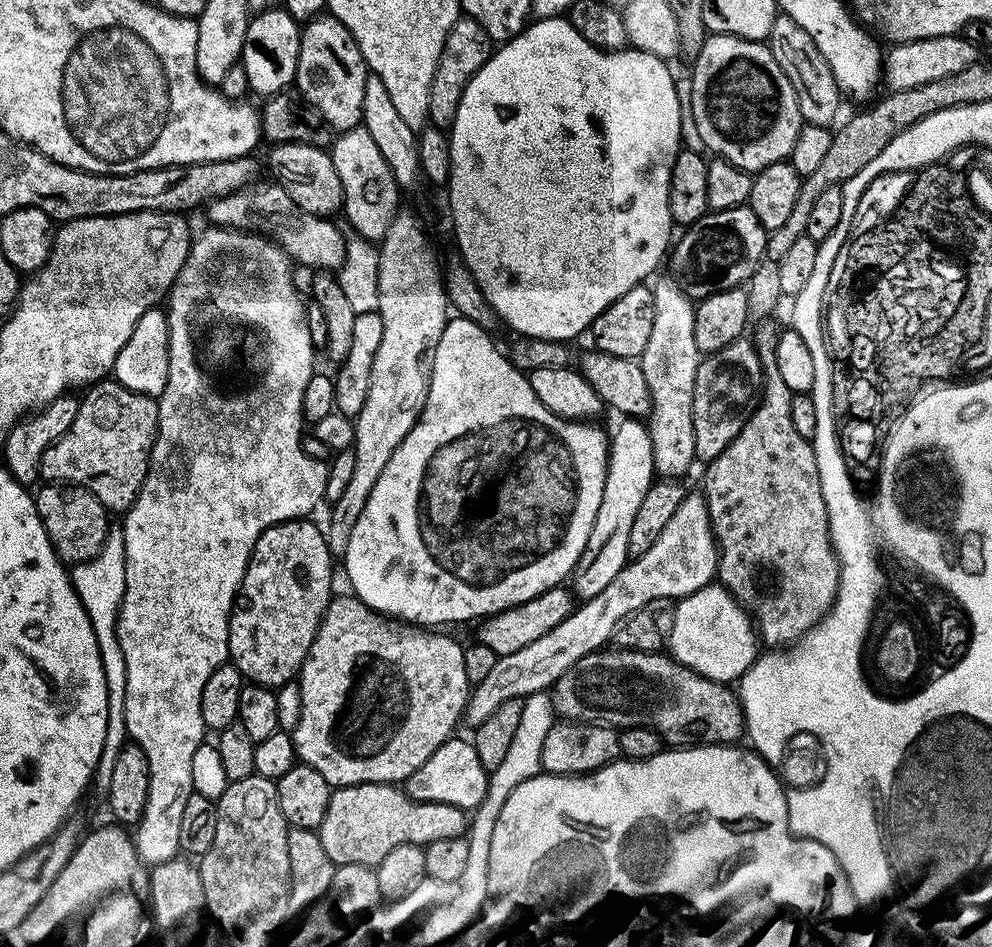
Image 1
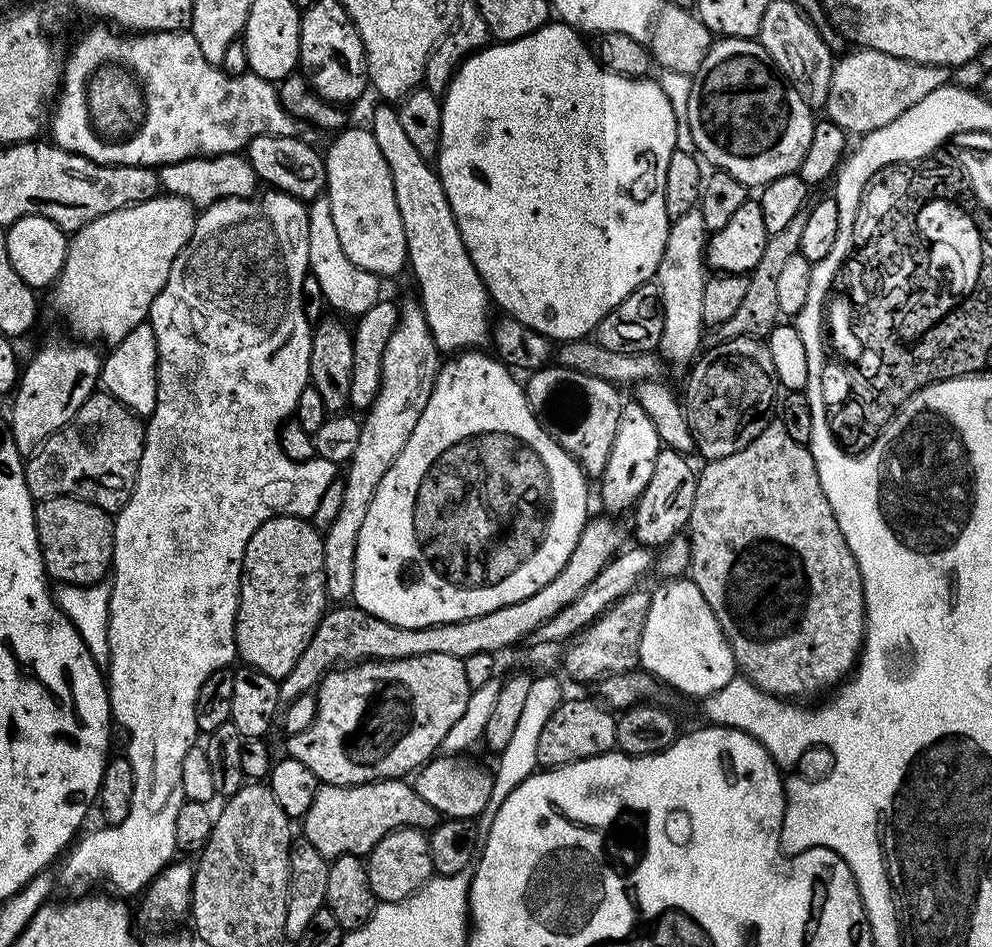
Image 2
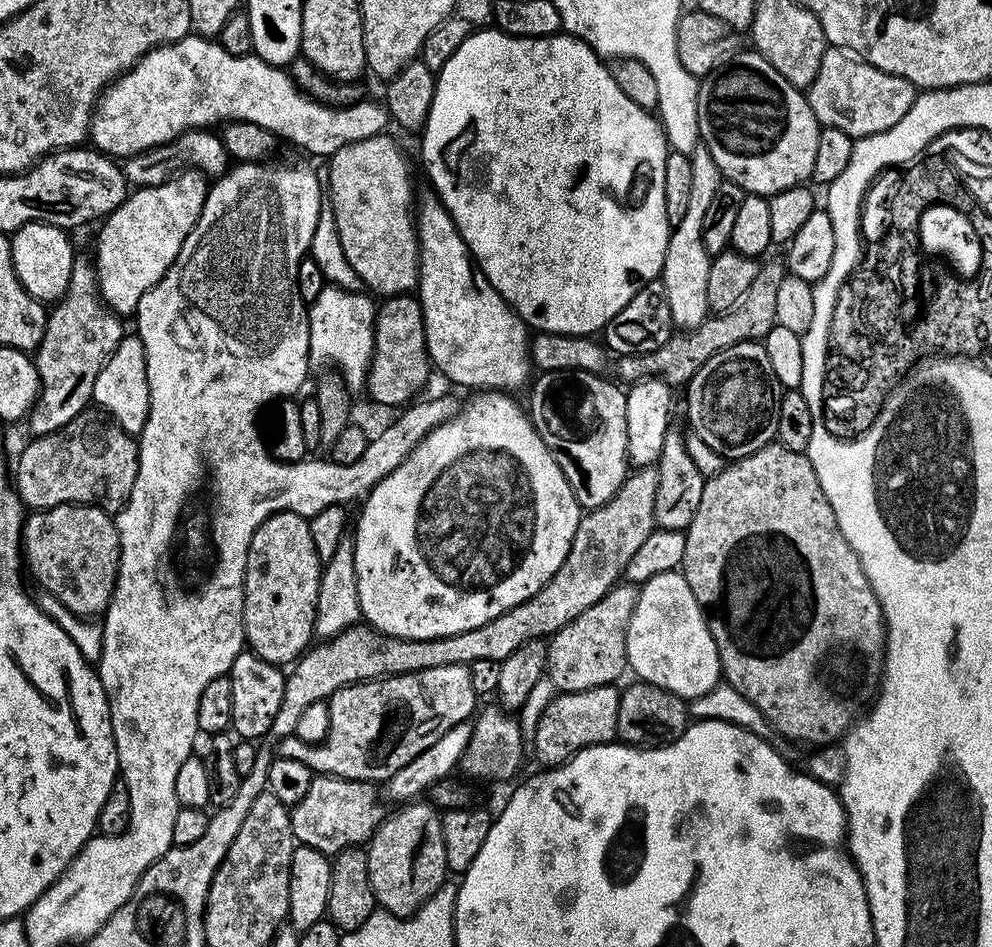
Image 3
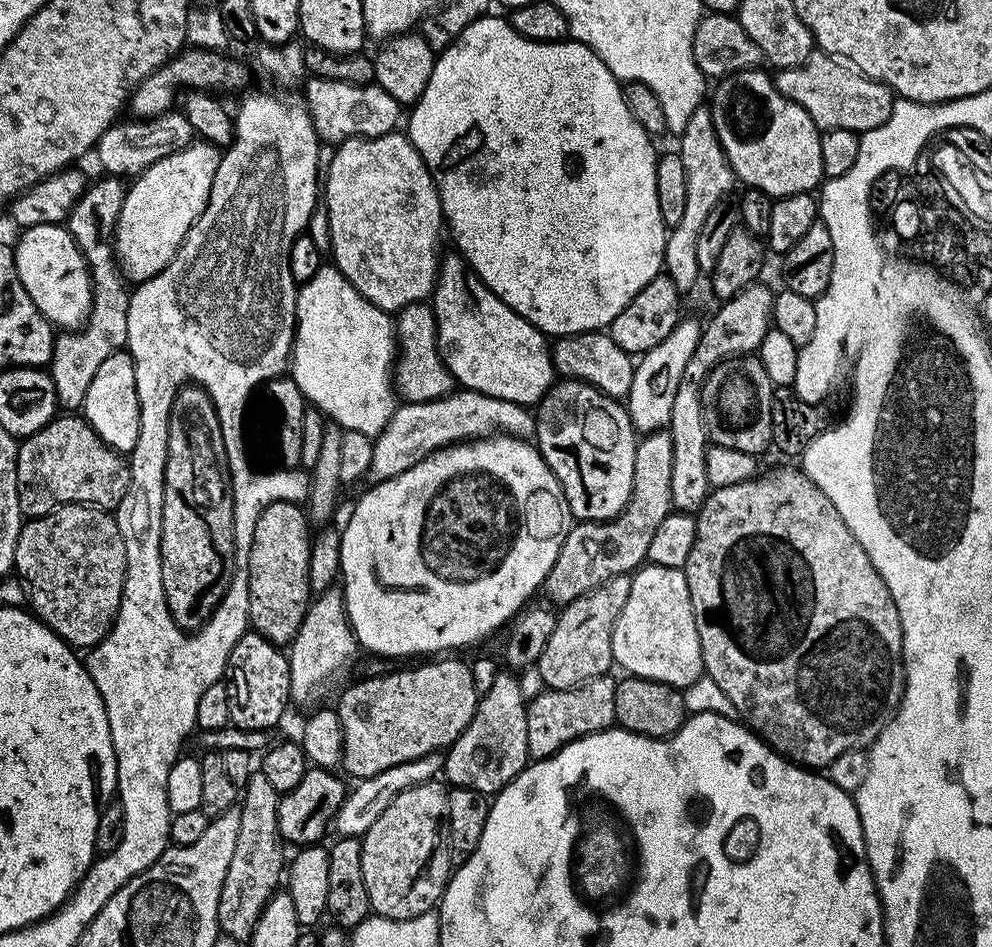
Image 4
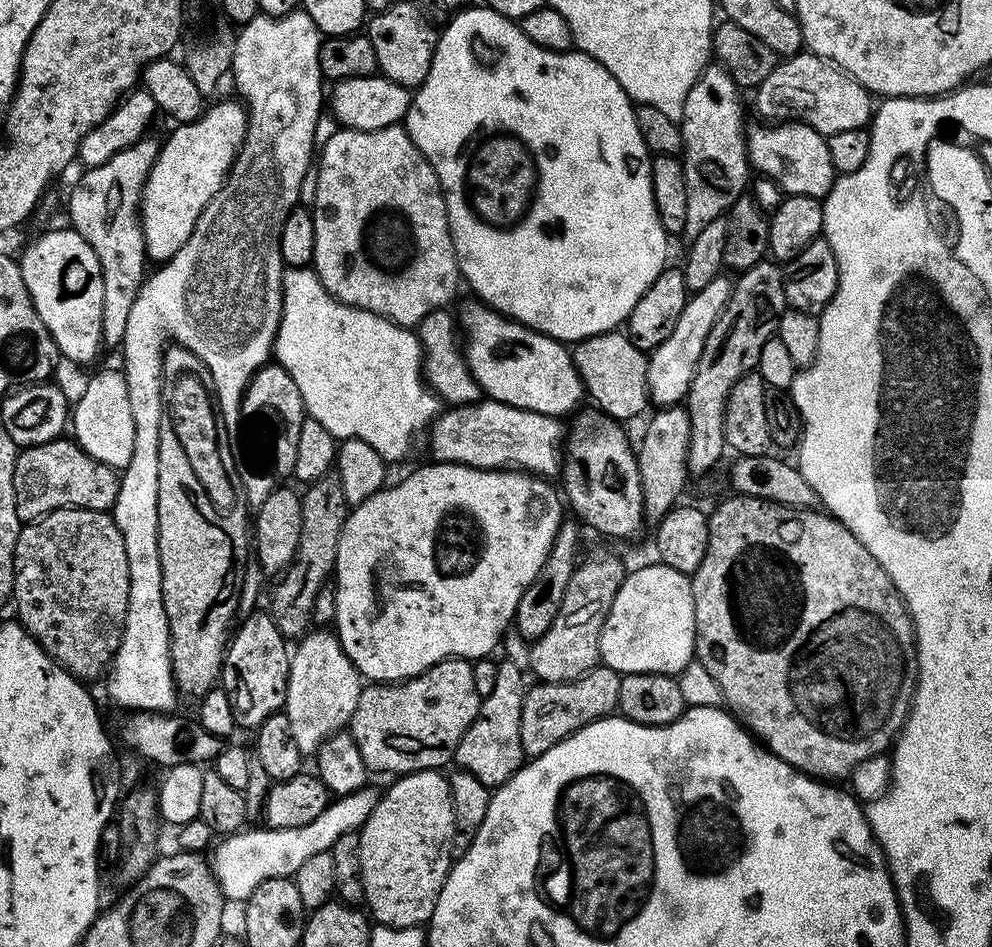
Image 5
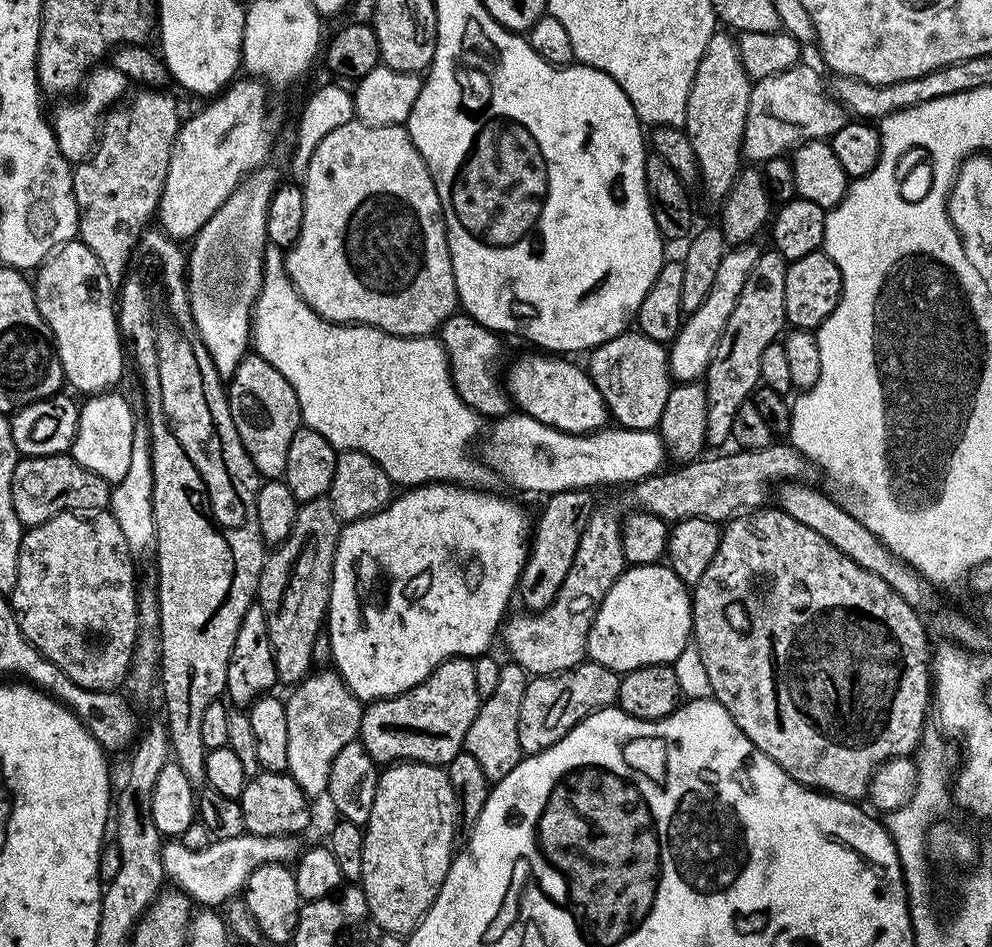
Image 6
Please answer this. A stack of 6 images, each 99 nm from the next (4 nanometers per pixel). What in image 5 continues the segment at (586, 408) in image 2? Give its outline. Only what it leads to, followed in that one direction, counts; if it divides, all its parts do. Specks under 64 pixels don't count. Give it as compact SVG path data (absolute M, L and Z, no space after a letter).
M599 410L584 411L575 413L576 421L572 428L570 424L562 448L562 492L567 507L571 511L573 508L581 516L579 519L594 531L628 540L638 535L640 527L646 524L642 478L638 474L633 445L628 445L628 436L620 429L623 427L611 416Z

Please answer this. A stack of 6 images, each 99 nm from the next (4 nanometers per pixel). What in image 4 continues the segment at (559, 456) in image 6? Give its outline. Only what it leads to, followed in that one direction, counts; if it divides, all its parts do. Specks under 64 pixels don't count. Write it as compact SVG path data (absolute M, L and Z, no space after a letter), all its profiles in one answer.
M453 390L448 396L443 396L430 402L418 402L417 404L401 403L397 407L395 414L390 418L390 422L384 427L383 432L375 437L372 449L374 458L372 465L368 468L367 479L372 482L389 480L422 462L440 448L449 448L452 444L462 444L469 440L478 440L493 434L503 434L506 436L518 436L528 438L536 431L536 421L533 413L523 404L506 402L502 398L490 398L481 392L469 392L467 390Z

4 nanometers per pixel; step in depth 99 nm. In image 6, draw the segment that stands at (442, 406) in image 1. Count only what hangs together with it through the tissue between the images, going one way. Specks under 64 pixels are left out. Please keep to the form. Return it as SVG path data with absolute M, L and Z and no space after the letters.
M422 484L409 487L395 497L381 512L370 514L361 520L345 523L340 530L340 541L336 547L334 570L332 571L332 589L326 627L330 634L332 661L335 671L340 673L346 686L362 702L385 700L388 696L397 696L414 686L421 684L443 660L454 656L475 658L489 651L492 639L497 639L506 617L509 615L508 603L514 600L518 592L520 575L524 561L528 558L530 547L530 524L524 521L524 512L512 500L504 496L495 496L492 490L477 490L472 486L458 484Z

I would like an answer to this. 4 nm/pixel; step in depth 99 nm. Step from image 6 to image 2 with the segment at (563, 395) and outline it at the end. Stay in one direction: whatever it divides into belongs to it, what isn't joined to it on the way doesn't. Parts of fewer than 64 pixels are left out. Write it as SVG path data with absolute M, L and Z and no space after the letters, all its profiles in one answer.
M384 107L388 108L373 110L370 130L374 134L374 142L378 142L378 150L382 150L382 158L386 158L386 166L390 166L390 178L394 182L394 202L398 202L398 214L402 214L402 230L406 234L407 267L410 272L412 268L412 276L416 279L416 288L420 291L418 303L430 326L430 334L437 348L444 354L479 349L487 345L490 340L488 291L462 242L462 234L456 225L454 210L446 198L446 190L440 181L439 171L429 160L422 158L422 154L418 154L417 148L410 143L410 137L402 130L402 122L398 122L396 108Z

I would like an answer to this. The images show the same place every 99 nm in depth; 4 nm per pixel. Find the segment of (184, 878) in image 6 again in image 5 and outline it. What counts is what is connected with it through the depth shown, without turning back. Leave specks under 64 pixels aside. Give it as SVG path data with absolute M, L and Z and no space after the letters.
M365 786L354 794L337 796L314 818L314 822L306 822L306 826L290 826L289 828L249 827L247 830L233 832L225 836L211 849L210 867L212 876L224 895L225 901L240 900L246 902L262 882L270 878L295 877L298 866L307 862L313 854L331 852L334 842L342 838L342 834L359 832L361 826L370 818L374 806L380 801L379 787Z

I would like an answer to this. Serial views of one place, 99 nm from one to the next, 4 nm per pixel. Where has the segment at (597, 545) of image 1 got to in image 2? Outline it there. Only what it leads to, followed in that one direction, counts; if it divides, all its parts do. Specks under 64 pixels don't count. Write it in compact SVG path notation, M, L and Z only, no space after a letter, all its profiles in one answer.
M638 402L631 403L620 409L618 434L614 434L614 446L610 446L606 466L598 480L600 500L612 512L627 513L635 505L642 490L646 490L646 482L654 475L654 458L658 458L662 447L658 430L654 430L654 422L650 422L646 410Z

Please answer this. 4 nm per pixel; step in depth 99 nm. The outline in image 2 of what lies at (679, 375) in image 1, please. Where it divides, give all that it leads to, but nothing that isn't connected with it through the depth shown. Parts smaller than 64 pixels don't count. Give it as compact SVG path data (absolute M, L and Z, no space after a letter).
M699 207L671 221L666 246L662 250L662 262L654 277L655 283L660 286L660 301L664 311L658 352L667 363L669 360L672 364L691 365L701 351L700 339L706 333L702 318L702 294L706 279L705 247L706 229Z

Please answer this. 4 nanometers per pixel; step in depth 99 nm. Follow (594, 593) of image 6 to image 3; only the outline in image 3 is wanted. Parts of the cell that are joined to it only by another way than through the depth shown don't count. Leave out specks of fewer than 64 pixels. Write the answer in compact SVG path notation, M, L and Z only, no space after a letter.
M627 582L617 583L608 593L590 610L582 610L574 622L562 626L547 641L548 645L548 670L546 678L556 687L557 693L581 692L582 690L594 690L594 686L606 686L616 684L619 676L628 668L628 655L626 654L626 630L630 626L630 618L634 614L634 606L638 606L640 588Z

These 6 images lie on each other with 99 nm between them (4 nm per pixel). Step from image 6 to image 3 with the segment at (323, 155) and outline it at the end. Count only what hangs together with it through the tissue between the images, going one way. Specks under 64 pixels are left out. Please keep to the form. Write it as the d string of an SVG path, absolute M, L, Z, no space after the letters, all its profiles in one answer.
M381 134L342 146L342 150L332 155L328 164L330 184L327 193L332 199L337 234L346 259L357 272L363 287L377 297L380 295L380 298L411 293L420 279L420 247L416 241L412 180L408 177L408 160L403 150L388 134Z

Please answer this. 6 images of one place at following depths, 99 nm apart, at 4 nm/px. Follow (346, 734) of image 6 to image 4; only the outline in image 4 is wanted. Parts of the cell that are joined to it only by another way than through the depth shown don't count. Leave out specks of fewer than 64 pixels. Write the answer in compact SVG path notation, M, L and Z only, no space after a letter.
M336 586L330 587L309 603L306 618L302 618L302 626L298 626L298 634L292 639L287 653L291 699L300 704L314 699L319 694L320 687L330 683L355 658L356 652L358 653L358 645L344 609L343 591Z

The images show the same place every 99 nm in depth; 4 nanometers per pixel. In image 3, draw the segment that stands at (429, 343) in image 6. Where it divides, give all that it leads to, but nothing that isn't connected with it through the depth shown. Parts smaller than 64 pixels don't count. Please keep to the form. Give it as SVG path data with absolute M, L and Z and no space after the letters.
M326 286L318 298L308 308L308 329L310 330L310 346L308 347L308 362L313 369L335 369L353 390L363 389L368 379L368 367L372 361L374 350L374 326L376 325L377 305L372 304L373 297L363 291L347 292L345 289Z

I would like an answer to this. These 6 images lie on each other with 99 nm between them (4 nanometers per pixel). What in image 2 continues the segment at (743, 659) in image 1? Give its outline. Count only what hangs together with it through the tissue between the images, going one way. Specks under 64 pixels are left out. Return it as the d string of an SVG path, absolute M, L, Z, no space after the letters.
M672 578L665 588L652 592L650 610L646 614L646 626L642 626L642 642L640 643L639 667L655 676L657 681L670 684L688 696L707 698L726 686L732 677L737 675L736 659L724 637L722 626L710 610L706 598L702 598L702 590L690 578Z

